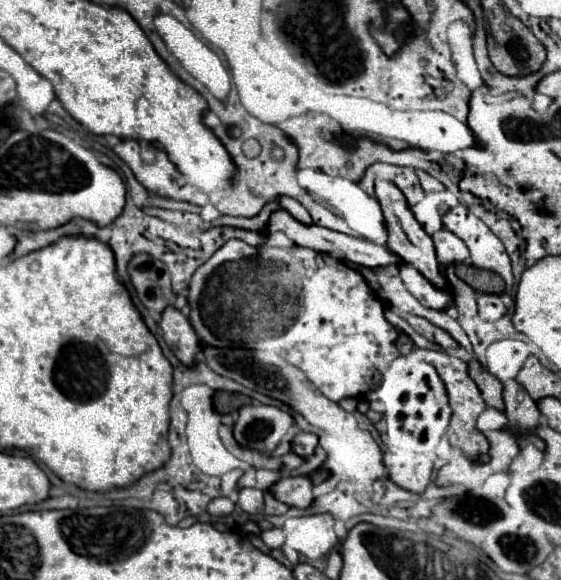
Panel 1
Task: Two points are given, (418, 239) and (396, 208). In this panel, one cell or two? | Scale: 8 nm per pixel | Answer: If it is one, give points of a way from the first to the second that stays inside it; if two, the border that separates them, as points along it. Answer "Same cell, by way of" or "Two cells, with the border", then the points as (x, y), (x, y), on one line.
Same cell, by way of (416, 240), (405, 222)

